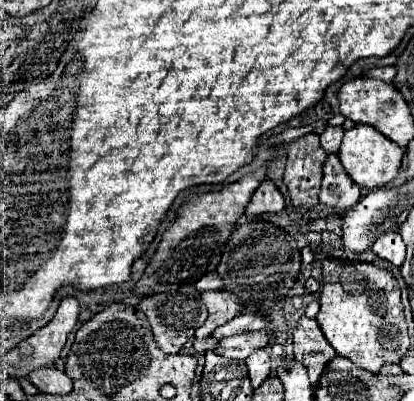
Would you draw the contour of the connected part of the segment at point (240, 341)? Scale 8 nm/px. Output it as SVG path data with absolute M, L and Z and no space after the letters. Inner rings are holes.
M253 331L253 333L243 333L243 335L233 335L225 337L217 343L217 349L213 349L217 355L229 357L229 359L241 359L249 357L255 349L265 347L269 343L269 333L267 331Z

